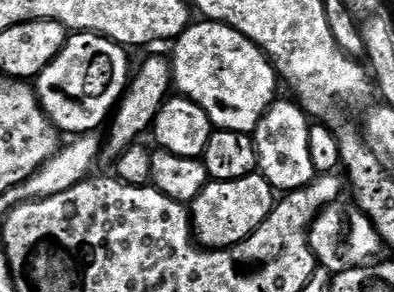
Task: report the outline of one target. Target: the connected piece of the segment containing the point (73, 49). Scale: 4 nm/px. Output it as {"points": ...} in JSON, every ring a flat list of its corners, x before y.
{"points":[[74,33,62,51,36,77,38,99,59,132,83,135,99,130,111,116,130,81,128,51,103,35]]}

